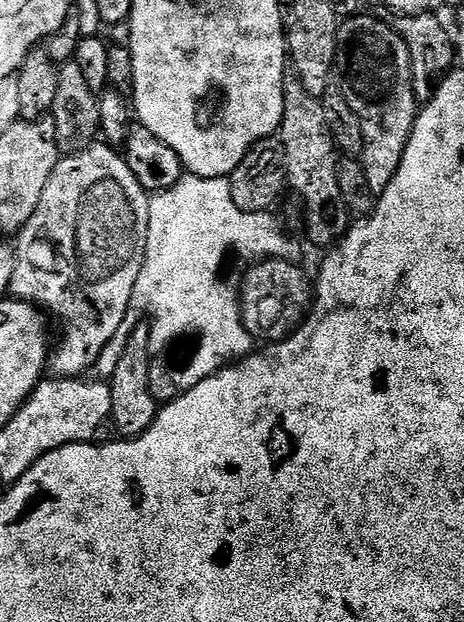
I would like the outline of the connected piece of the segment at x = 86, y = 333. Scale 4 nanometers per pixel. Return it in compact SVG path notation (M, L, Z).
M95 142L89 145L88 148L82 149L78 153L72 155L65 155L60 159L58 163L54 166L54 174L50 174L50 182L46 182L46 191L48 191L48 302L42 302L42 298L34 298L34 296L28 296L27 298L32 298L32 304L39 306L45 313L57 316L58 319L64 323L65 336L60 340L60 349L53 351L50 356L50 368L57 377L60 378L80 378L85 375L83 373L87 370L95 369L96 359L98 354L102 354L102 350L106 350L106 346L114 338L114 334L118 334L118 330L124 326L125 320L128 318L129 311L132 306L132 295L134 294L134 282L138 282L138 270L142 270L142 262L146 258L146 230L148 229L148 219L150 218L150 206L148 205L150 194L148 191L140 185L138 178L134 178L134 170L130 170L130 166L126 163L123 155L115 147L109 146L104 142Z

